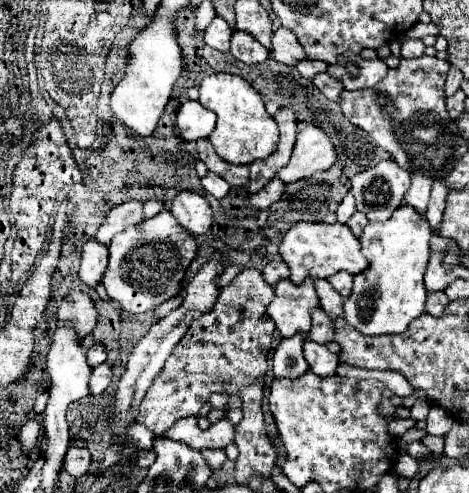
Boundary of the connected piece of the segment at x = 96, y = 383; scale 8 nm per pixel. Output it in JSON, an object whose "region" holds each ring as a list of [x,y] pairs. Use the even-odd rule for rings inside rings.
{"region":[[[107,364],[95,366],[93,372],[91,372],[91,378],[89,378],[89,390],[91,390],[91,394],[95,394],[95,396],[103,394],[105,388],[111,384],[111,376],[113,376],[113,372],[111,372],[111,368]]]}

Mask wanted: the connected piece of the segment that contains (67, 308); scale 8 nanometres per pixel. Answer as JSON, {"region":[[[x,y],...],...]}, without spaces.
{"region":[[[71,292],[63,298],[59,310],[57,310],[59,322],[73,324],[77,336],[85,340],[97,324],[97,310],[93,306],[93,300],[85,292]]]}

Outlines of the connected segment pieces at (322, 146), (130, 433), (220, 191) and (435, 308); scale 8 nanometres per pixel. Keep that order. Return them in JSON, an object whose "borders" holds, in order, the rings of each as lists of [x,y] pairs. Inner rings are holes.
{"borders":[[[[299,122],[297,124],[297,142],[287,166],[277,170],[277,178],[283,184],[309,178],[315,172],[327,170],[335,164],[337,154],[331,140],[317,126]]],[[[131,422],[127,426],[127,438],[133,442],[135,448],[139,450],[149,450],[153,446],[153,432],[149,432],[145,428],[145,424],[139,424],[139,422]]],[[[209,172],[205,178],[201,178],[201,182],[203,182],[203,188],[205,188],[209,194],[213,194],[215,198],[223,198],[223,196],[227,196],[227,192],[229,192],[229,184],[227,184],[219,174]]],[[[441,290],[441,292],[429,292],[429,294],[427,294],[425,310],[427,310],[429,314],[433,314],[433,316],[439,316],[439,314],[445,310],[447,304],[449,304],[449,298],[445,296],[443,290]]]]}

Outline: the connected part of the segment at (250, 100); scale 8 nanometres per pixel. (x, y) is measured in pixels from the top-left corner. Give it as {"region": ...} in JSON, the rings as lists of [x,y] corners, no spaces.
{"region":[[[217,72],[205,76],[199,84],[199,102],[217,114],[217,126],[209,140],[215,152],[231,164],[251,164],[253,160],[263,160],[277,146],[277,122],[267,114],[265,104],[253,86],[249,86],[241,76]]]}

